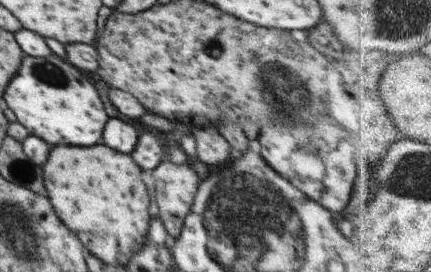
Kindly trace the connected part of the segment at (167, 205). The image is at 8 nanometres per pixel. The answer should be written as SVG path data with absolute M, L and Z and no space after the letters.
M168 159L152 170L156 187L156 192L150 194L155 196L153 207L156 215L161 216L165 229L176 238L194 204L200 171L194 162L174 164Z

